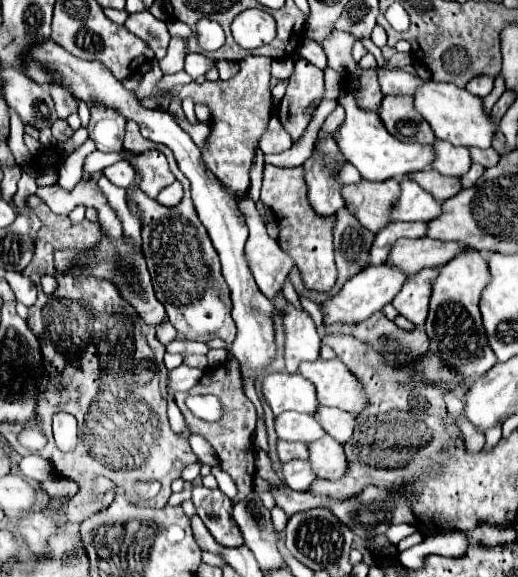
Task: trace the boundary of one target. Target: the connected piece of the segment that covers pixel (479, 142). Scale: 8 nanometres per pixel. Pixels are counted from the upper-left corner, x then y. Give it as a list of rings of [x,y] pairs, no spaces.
[[[429,82],[415,94],[415,108],[423,118],[431,124],[435,136],[439,140],[447,140],[453,146],[477,146],[477,148],[489,148],[491,140],[495,136],[495,124],[491,120],[491,114],[485,114],[483,100],[469,94],[463,88],[457,88],[453,84],[437,84]]]

